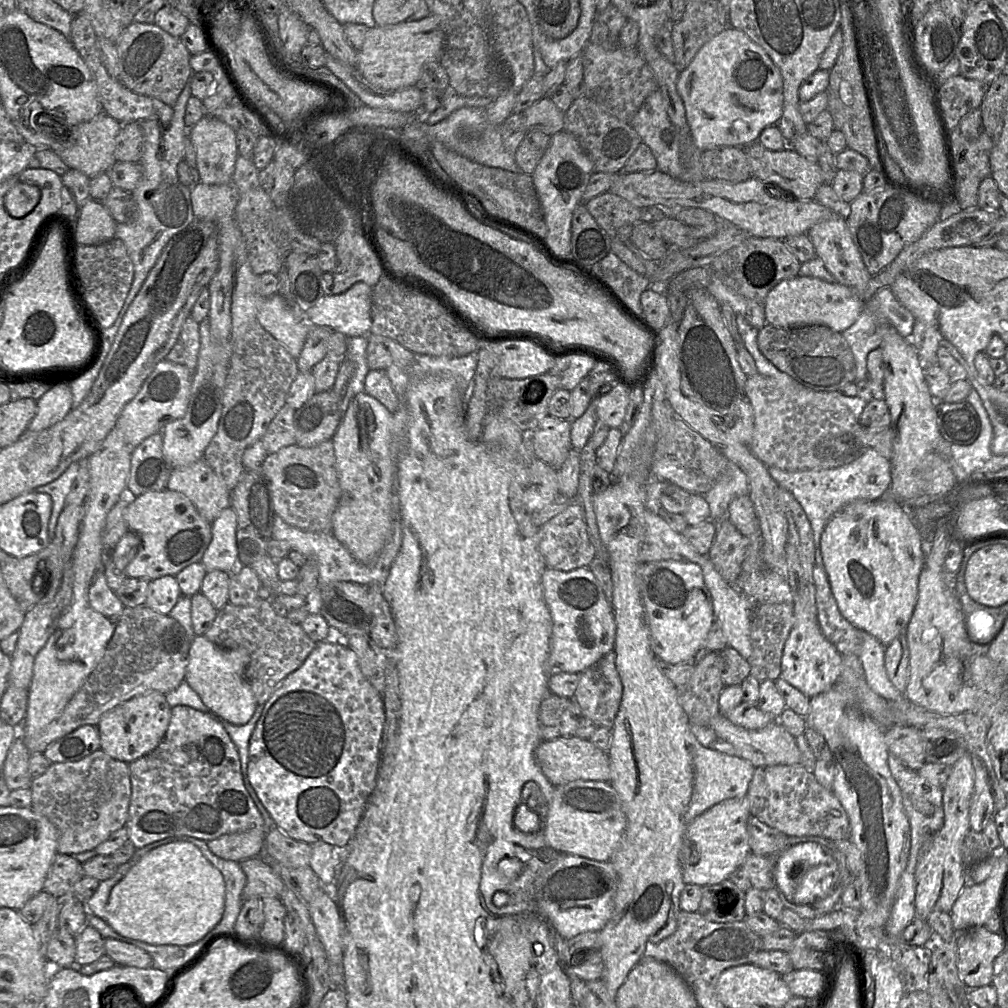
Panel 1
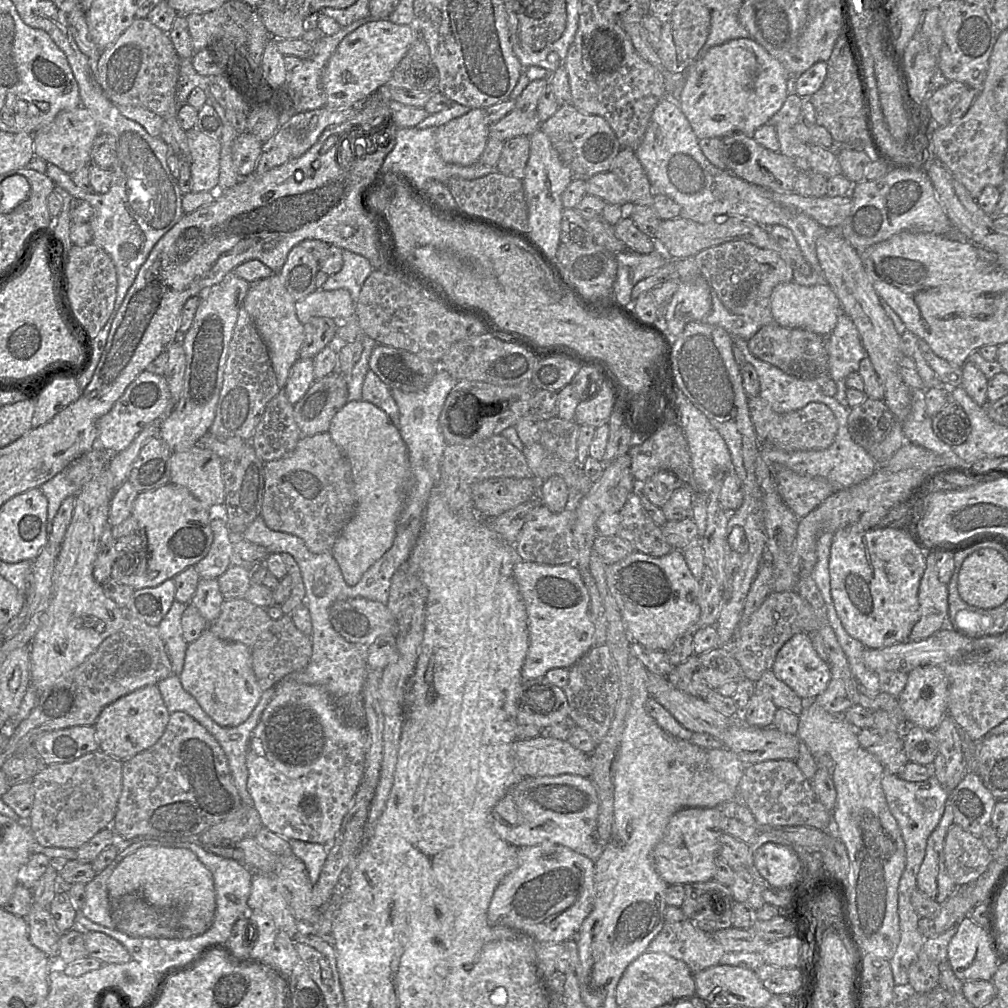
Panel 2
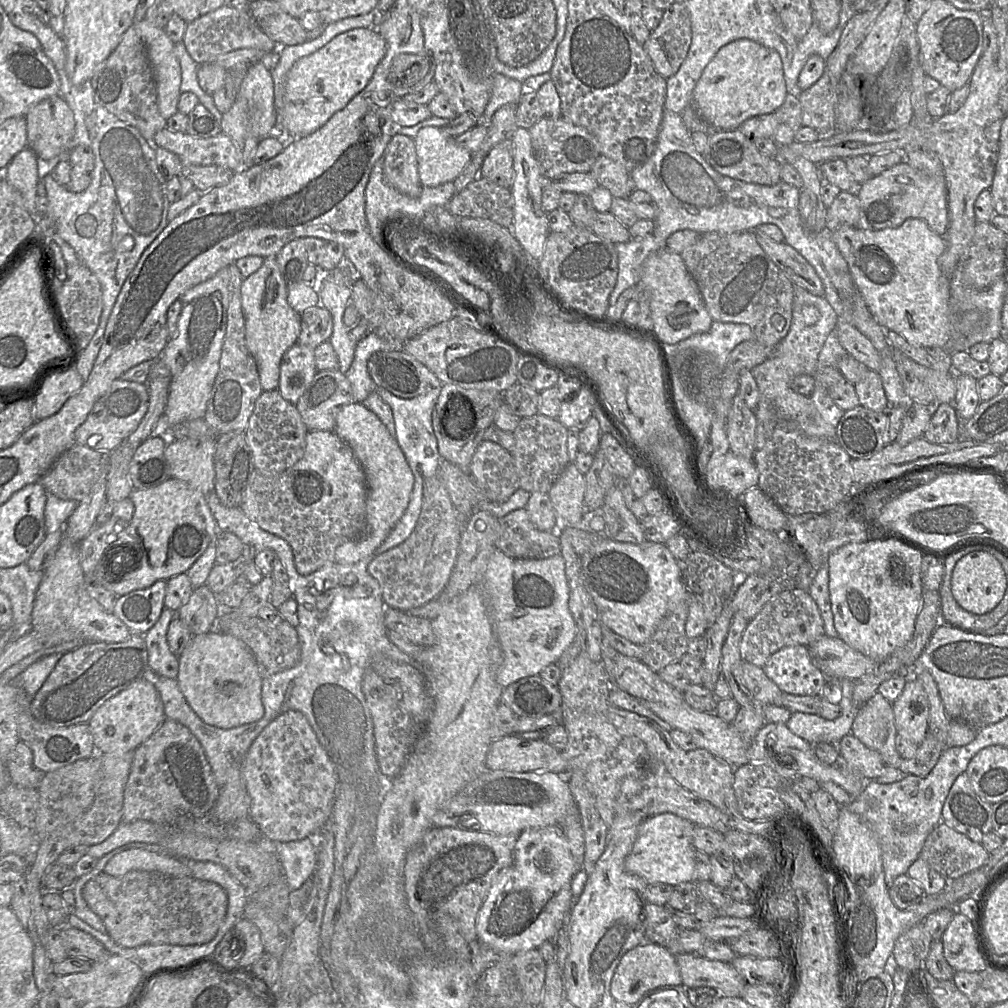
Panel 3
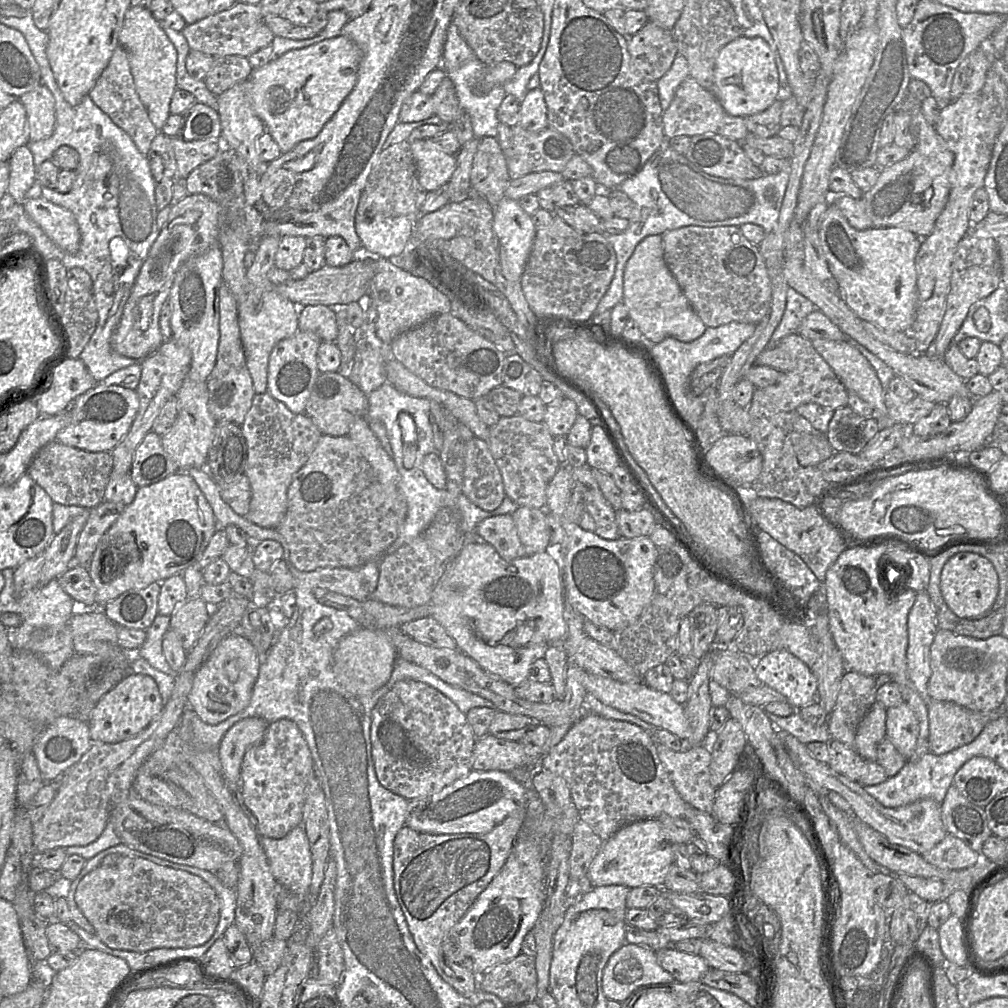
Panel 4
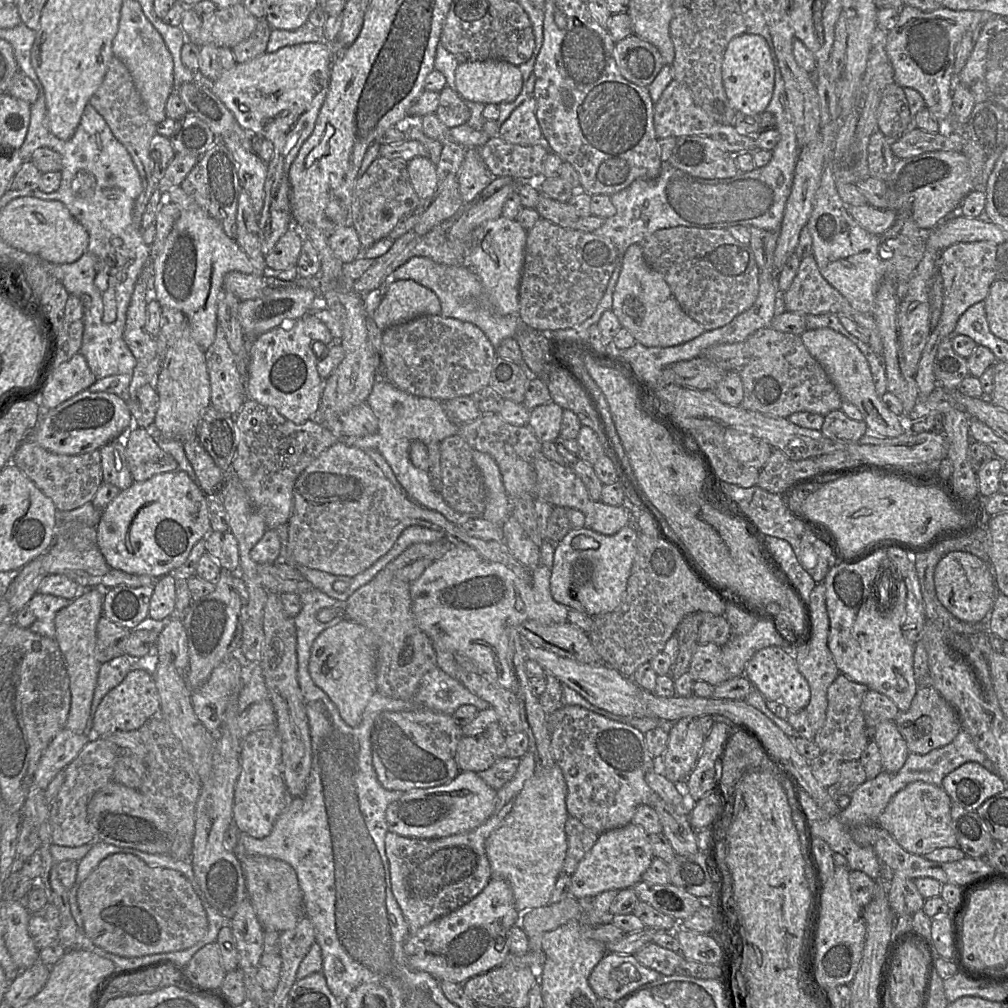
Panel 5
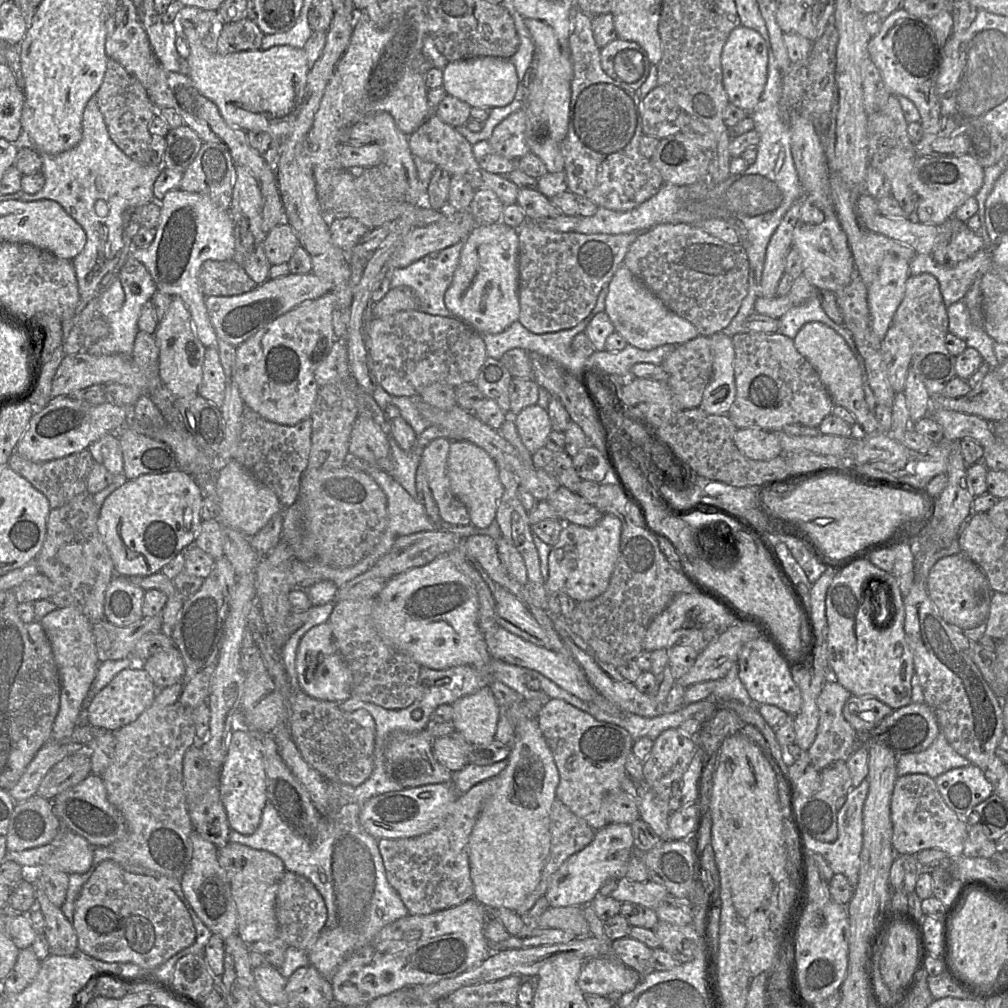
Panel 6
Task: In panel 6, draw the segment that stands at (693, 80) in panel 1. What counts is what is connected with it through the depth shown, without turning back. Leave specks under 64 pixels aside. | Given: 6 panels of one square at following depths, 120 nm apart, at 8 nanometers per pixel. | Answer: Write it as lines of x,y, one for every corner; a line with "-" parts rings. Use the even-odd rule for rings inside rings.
742,25
729,34
721,54
722,83
729,103
750,114
759,102
768,75
768,50
763,37

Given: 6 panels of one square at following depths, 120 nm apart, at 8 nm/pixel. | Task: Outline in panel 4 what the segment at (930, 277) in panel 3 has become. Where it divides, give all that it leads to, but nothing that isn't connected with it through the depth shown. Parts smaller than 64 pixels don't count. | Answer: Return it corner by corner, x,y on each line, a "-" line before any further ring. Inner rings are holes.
832,199
819,236
829,271
849,308
886,333
910,332
918,305
915,259
922,239
898,227
858,230
850,225

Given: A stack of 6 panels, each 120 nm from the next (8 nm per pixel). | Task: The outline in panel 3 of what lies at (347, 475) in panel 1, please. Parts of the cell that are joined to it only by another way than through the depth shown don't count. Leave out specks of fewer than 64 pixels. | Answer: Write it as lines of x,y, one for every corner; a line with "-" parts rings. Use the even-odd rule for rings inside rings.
350,403
339,411
334,432
354,451
367,482
367,532
360,539
345,542
335,550
336,563
353,565
371,555
401,519
410,500
414,476
396,438
362,403

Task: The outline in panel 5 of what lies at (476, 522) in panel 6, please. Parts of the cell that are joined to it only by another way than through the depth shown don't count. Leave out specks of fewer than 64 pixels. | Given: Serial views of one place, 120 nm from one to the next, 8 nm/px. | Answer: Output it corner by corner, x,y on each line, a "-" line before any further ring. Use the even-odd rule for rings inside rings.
473,450
472,456
483,476
487,494
482,518
502,527
510,513
510,499
505,491
500,470
490,455

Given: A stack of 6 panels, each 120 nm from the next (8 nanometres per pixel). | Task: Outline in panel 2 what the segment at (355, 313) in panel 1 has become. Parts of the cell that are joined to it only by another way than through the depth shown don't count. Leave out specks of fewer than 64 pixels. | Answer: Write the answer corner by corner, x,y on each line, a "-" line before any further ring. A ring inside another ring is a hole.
317,289
295,302
298,319
302,324
313,317
328,317
339,322
355,317
356,302
347,289
326,291

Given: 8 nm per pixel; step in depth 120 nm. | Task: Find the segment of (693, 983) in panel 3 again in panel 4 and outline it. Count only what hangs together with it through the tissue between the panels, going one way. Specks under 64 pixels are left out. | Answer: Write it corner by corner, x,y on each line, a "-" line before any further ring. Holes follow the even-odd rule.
674,946
655,951
655,954
659,965
678,982
701,981
703,975
710,969
700,955
679,951

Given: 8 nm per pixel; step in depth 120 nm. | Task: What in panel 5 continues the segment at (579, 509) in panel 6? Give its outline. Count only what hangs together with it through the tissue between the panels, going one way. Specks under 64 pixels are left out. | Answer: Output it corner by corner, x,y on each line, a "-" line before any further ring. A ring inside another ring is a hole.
594,501
594,519
589,529
606,536
617,533
629,525
631,508
629,505
610,506

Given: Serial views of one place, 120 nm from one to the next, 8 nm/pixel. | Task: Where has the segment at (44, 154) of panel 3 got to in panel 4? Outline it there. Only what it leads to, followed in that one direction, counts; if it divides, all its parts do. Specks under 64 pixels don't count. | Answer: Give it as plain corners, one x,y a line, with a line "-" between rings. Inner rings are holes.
43,84
23,94
20,99
27,113
30,141
50,137
55,127
55,99

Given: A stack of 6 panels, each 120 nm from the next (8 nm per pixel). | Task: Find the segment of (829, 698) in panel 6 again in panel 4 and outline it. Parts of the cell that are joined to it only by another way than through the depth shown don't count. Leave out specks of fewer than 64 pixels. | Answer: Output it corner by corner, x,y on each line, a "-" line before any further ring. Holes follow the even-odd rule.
847,670
840,682
840,688
834,709
828,717
828,731
832,740
854,747
858,726
872,704
876,701
876,692
884,684
892,682
888,674
863,675

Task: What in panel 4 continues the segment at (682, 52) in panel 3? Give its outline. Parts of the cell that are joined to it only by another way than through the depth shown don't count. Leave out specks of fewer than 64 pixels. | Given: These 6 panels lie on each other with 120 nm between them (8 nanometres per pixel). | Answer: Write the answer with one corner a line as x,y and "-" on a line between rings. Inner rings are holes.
648,22
633,36
628,36
628,51
636,70
646,79
657,81
671,68
678,54
672,31
667,31
653,22

